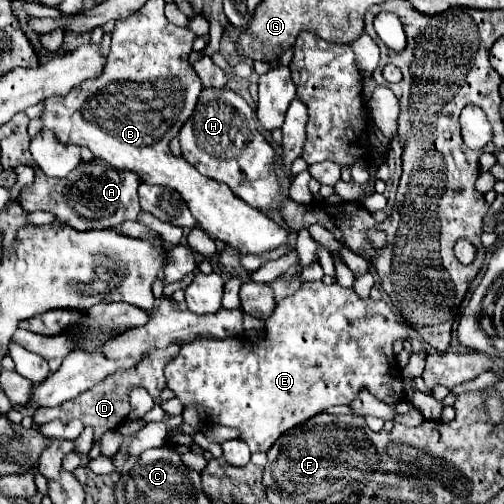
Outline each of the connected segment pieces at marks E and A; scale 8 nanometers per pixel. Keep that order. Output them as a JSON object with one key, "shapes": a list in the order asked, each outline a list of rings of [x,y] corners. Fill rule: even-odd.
{"shapes":[[[[309,281],[303,283],[299,287],[297,293],[293,293],[291,297],[285,297],[277,303],[273,315],[265,321],[265,335],[259,341],[251,341],[251,339],[197,339],[191,343],[181,345],[179,355],[169,361],[169,365],[165,367],[165,379],[167,379],[167,387],[175,393],[175,397],[183,403],[183,407],[193,407],[199,411],[199,417],[203,423],[207,425],[223,425],[223,427],[231,427],[239,431],[239,439],[245,441],[251,449],[251,453],[267,453],[271,449],[271,445],[289,429],[301,425],[303,421],[323,413],[329,407],[335,405],[349,405],[363,389],[367,389],[371,395],[375,395],[379,401],[383,403],[399,403],[403,399],[403,377],[401,377],[401,369],[397,365],[395,353],[393,353],[393,341],[407,337],[405,331],[404,319],[400,314],[396,313],[385,301],[373,301],[371,297],[363,299],[355,293],[353,287],[341,287],[339,283],[333,285],[325,285],[323,281]]],[[[93,159],[91,163],[81,163],[69,177],[53,179],[37,171],[35,181],[19,193],[21,205],[29,211],[49,211],[61,223],[77,229],[117,229],[123,221],[137,221],[141,213],[137,197],[139,177],[133,171],[117,171],[107,161]]]]}

